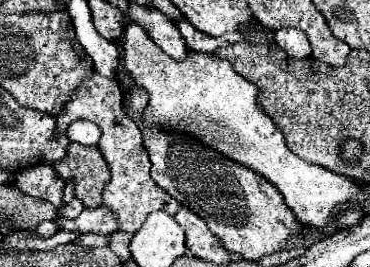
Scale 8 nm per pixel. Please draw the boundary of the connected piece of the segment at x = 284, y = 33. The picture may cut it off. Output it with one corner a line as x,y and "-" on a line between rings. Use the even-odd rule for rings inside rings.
279,29
279,31
275,31
275,41
289,57
305,59
311,55
309,41
307,41
305,33
299,29

